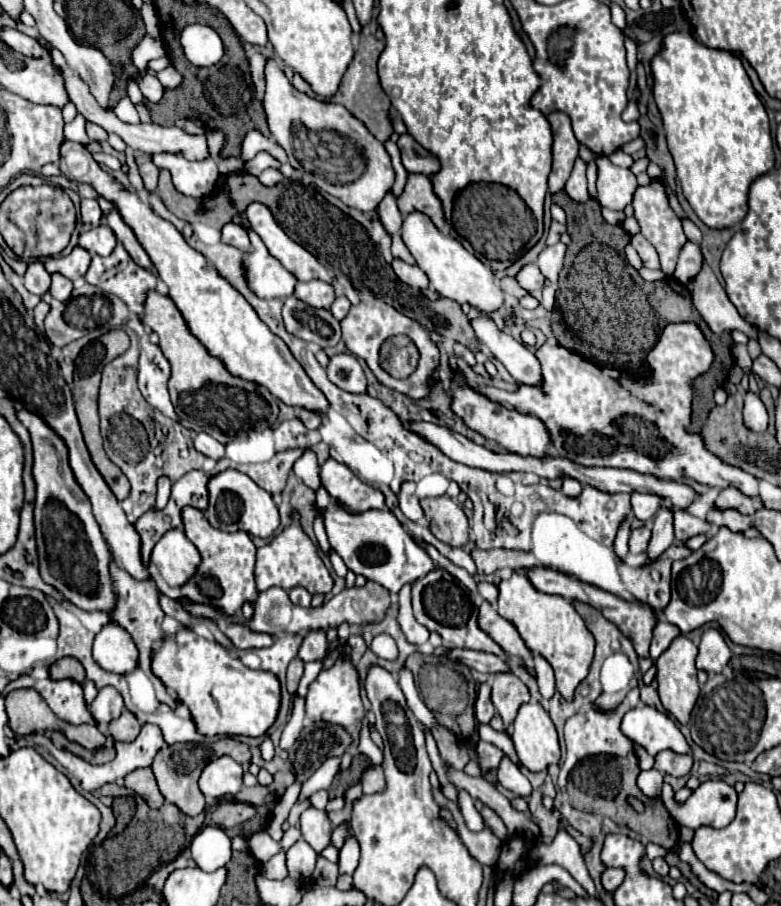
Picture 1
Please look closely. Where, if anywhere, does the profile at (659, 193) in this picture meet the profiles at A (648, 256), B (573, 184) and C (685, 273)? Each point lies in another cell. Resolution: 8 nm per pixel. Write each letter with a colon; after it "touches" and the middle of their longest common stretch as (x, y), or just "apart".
A: touches (653, 247)
B: apart
C: touches (678, 257)

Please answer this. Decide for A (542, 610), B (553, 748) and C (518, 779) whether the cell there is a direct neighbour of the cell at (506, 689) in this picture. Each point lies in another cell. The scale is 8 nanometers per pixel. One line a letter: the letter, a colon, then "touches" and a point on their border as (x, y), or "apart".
A: apart
B: touches (517, 711)
C: apart

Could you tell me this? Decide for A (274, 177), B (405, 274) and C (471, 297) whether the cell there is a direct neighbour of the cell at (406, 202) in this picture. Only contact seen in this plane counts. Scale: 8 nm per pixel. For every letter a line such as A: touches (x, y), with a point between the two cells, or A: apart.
A: apart
B: apart
C: touches (430, 218)

